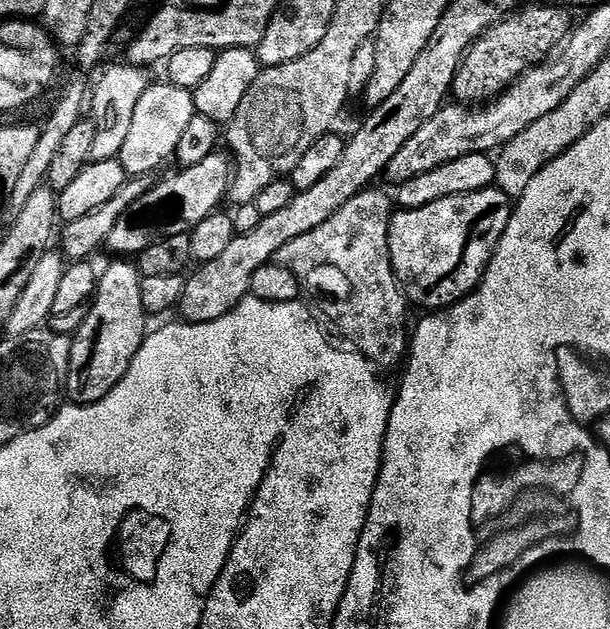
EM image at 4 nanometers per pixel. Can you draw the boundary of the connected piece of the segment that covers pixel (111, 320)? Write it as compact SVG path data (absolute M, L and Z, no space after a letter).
M124 258L113 261L105 272L103 269L99 273L96 295L90 301L89 314L81 328L71 337L66 396L68 392L67 399L74 404L93 404L106 398L106 394L110 394L110 390L122 382L126 370L130 370L130 362L134 362L134 354L138 354L146 335L139 267Z

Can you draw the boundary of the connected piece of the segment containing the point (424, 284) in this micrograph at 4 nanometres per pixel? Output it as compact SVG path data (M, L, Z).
M493 186L470 194L447 196L438 202L430 202L430 206L397 211L388 227L388 245L390 262L400 291L413 305L416 303L420 308L428 308L424 310L451 308L453 304L475 292L480 277L484 275L485 268L492 261L496 244L510 222L513 207L513 197Z

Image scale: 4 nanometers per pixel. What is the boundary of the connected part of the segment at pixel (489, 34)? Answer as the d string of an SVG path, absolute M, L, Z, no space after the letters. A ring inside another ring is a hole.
M544 4L521 7L478 37L465 53L464 60L456 71L452 82L455 99L460 102L484 102L515 84L524 71L537 63L536 51L539 48L555 48L568 35L570 23L568 24L567 18L563 16L565 13L557 8L547 8Z

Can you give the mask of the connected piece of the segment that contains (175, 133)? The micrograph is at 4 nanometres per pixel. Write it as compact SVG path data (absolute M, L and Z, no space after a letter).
M167 82L149 83L146 94L142 94L142 98L138 98L138 106L134 106L134 118L126 133L126 142L122 142L118 159L125 173L132 178L144 178L149 175L147 172L162 167L167 160L171 161L183 131L195 115L196 107L189 89Z

